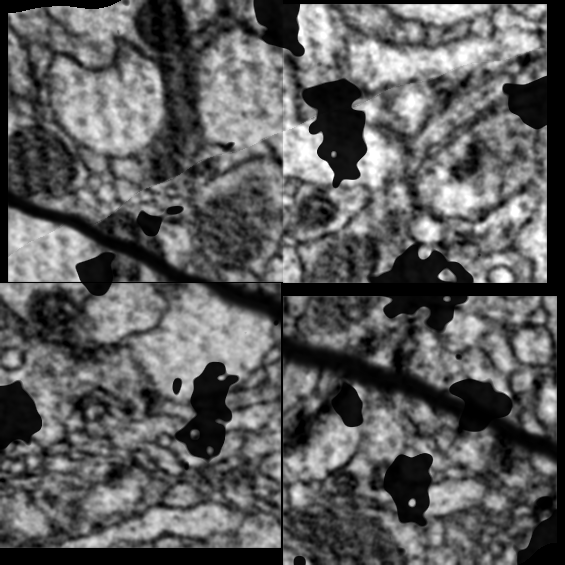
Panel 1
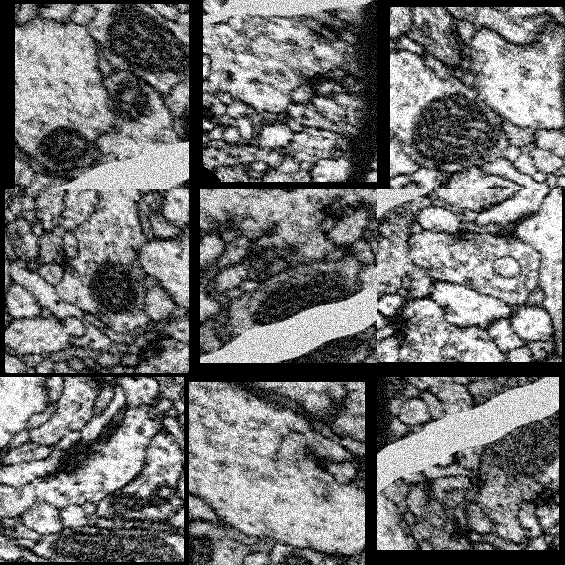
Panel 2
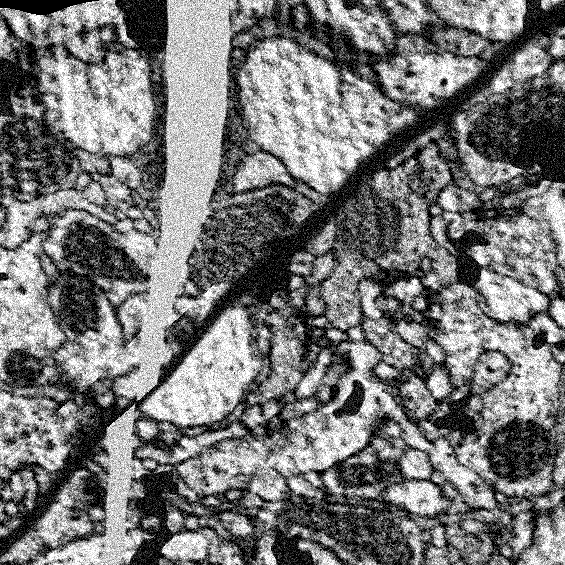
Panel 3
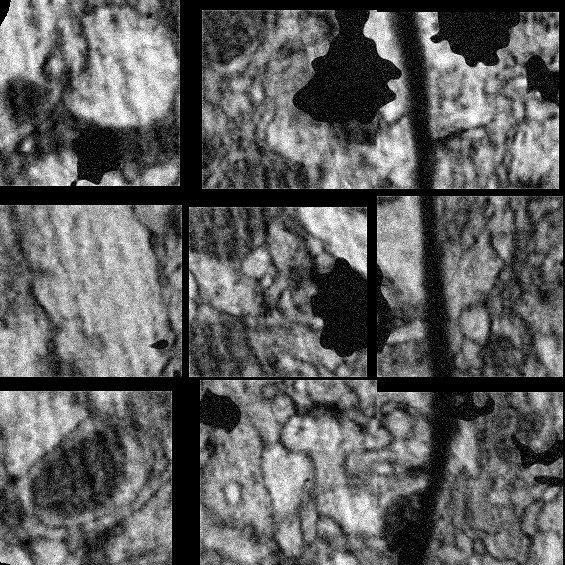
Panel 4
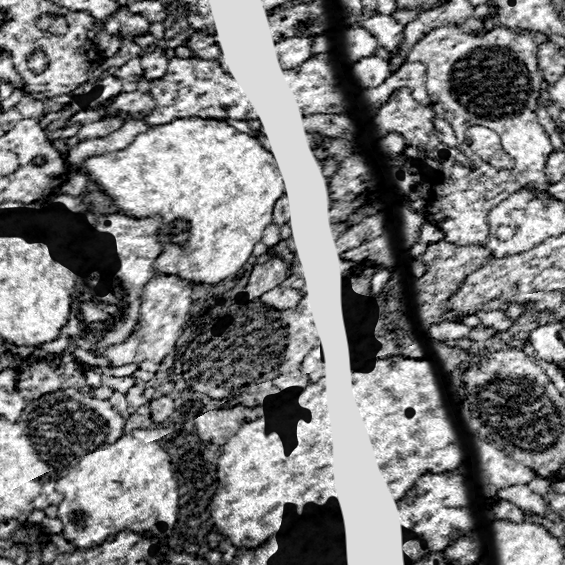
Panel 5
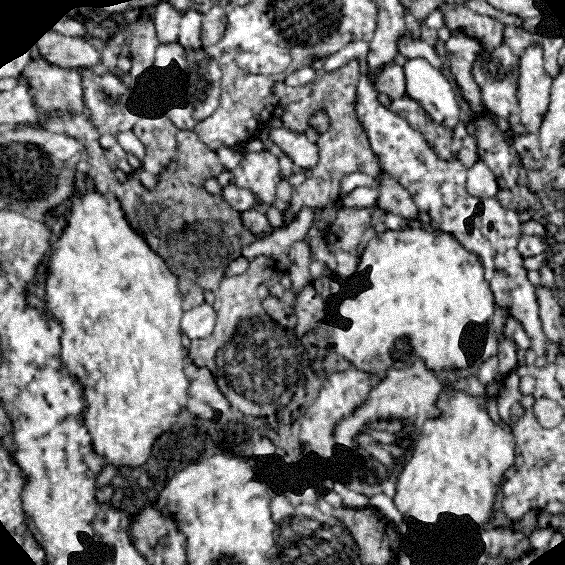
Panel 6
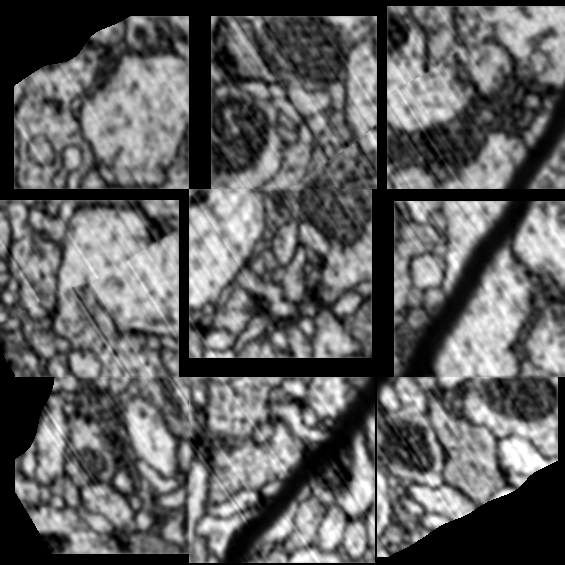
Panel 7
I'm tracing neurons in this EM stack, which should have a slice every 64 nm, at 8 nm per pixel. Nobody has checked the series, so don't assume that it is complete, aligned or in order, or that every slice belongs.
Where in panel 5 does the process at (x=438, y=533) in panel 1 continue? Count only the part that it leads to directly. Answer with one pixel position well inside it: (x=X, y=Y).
(x=388, y=5)

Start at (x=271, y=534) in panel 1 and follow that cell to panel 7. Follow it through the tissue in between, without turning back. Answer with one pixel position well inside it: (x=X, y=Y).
(x=53, y=429)

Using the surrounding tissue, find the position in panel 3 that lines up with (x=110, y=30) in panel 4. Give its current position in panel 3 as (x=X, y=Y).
(x=65, y=78)

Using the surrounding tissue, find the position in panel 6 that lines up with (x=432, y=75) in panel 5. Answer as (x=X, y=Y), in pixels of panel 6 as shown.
(x=346, y=40)

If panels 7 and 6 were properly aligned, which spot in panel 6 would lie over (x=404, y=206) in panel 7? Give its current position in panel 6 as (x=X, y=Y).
(x=220, y=382)

